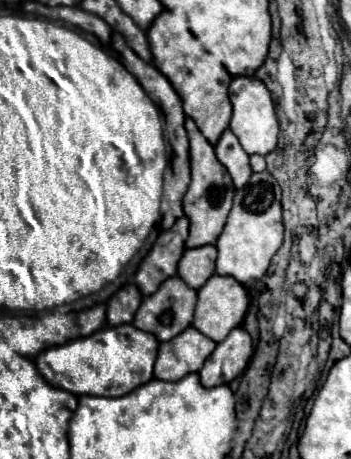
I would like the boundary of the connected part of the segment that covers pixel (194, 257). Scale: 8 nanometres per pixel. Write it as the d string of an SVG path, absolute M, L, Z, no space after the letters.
M214 245L186 249L178 263L178 275L192 289L200 289L214 275L214 261L216 261Z

